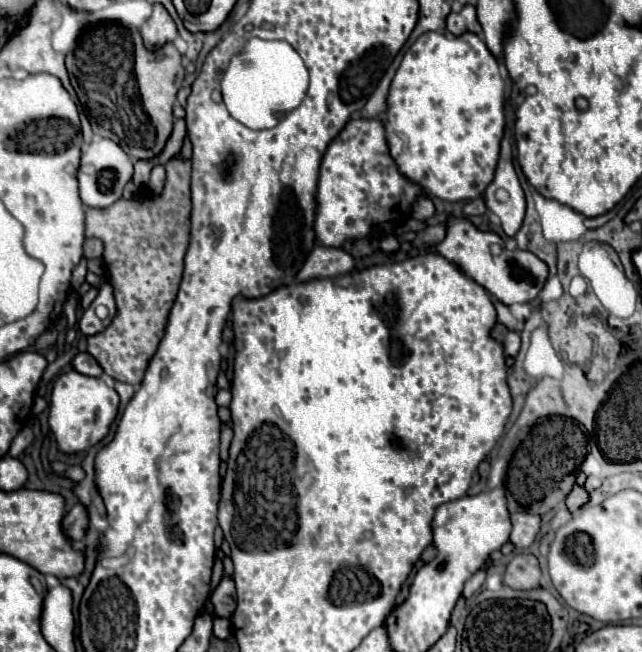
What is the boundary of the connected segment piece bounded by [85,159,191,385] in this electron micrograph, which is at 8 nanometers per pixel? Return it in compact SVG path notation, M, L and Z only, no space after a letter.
M171 159L167 163L167 183L165 183L165 189L159 197L135 197L131 201L125 201L125 199L119 199L115 201L115 205L107 207L107 209L91 209L87 207L85 209L85 215L87 215L87 221L85 221L85 237L97 237L105 243L105 253L103 253L103 259L105 259L105 265L109 267L107 269L107 277L109 281L113 283L113 289L115 289L115 301L117 301L117 315L115 319L111 321L111 325L107 329L103 329L101 333L95 333L89 337L89 353L99 361L99 365L105 369L105 371L119 371L119 381L123 383L131 383L131 385L139 385L143 381L143 375L145 375L145 369L151 361L151 357L155 355L157 347L159 347L159 341L163 339L165 335L165 325L167 325L167 317L169 317L169 311L175 303L175 297L177 297L177 291L179 291L179 283L181 283L181 275L183 275L183 257L185 257L185 251L187 251L187 241L189 241L189 215L191 215L191 191L189 191L189 181L191 181L191 163L189 161L181 161L181 159Z

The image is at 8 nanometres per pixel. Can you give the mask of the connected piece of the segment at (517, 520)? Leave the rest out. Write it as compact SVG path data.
M513 513L511 515L511 523L513 523L513 531L509 541L517 547L517 549L525 549L529 547L541 529L541 515L531 515L531 513Z

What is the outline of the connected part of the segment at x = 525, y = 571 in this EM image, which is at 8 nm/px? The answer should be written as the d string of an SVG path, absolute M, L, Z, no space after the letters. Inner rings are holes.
M519 553L515 555L503 575L505 585L513 589L533 589L539 585L541 579L541 569L537 559L531 553Z

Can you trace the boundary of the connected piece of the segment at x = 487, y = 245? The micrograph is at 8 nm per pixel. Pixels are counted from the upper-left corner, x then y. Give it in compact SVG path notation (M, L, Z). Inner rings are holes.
M451 217L447 227L447 237L435 247L437 253L441 253L451 263L459 265L459 269L479 283L483 289L487 289L497 301L503 305L513 303L535 303L541 295L541 289L549 277L549 267L545 261L535 257L531 251L523 249L505 249L505 241L499 235L485 235L479 229L475 229L467 219L463 217ZM493 245L499 245L499 255L493 255Z

